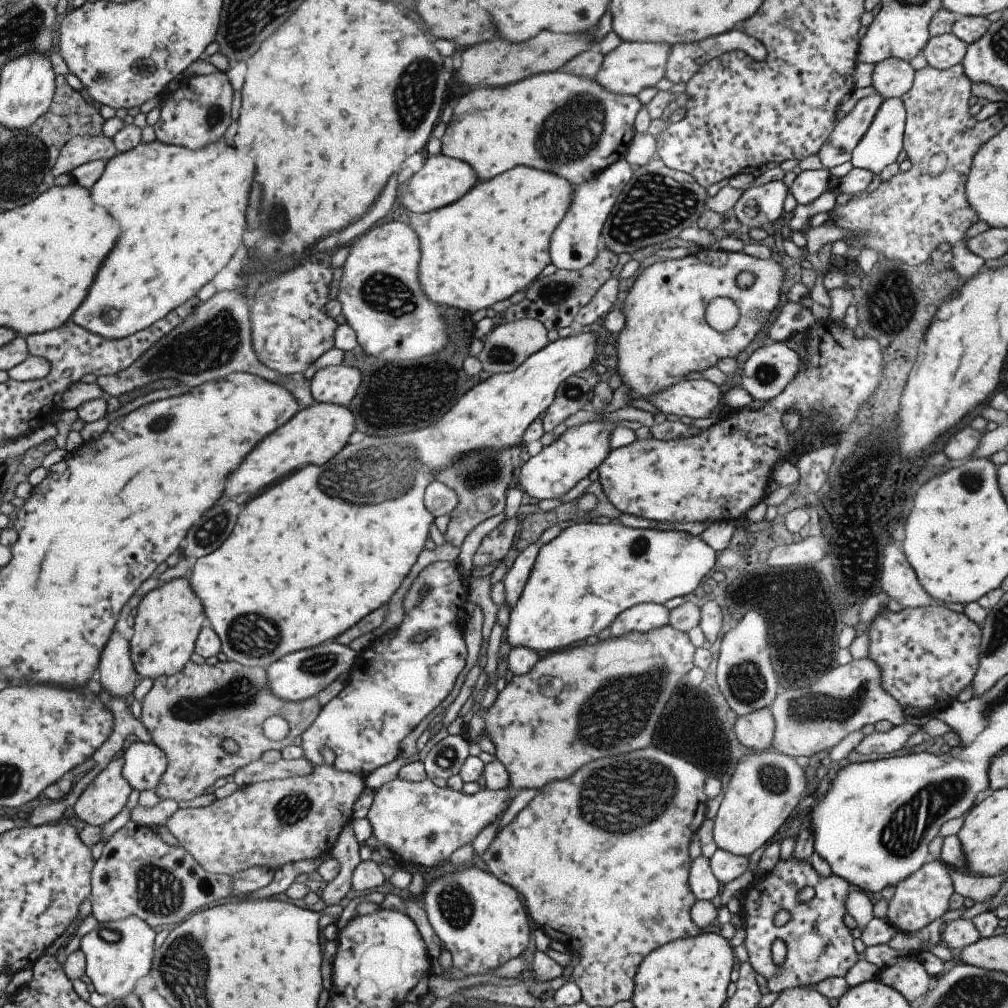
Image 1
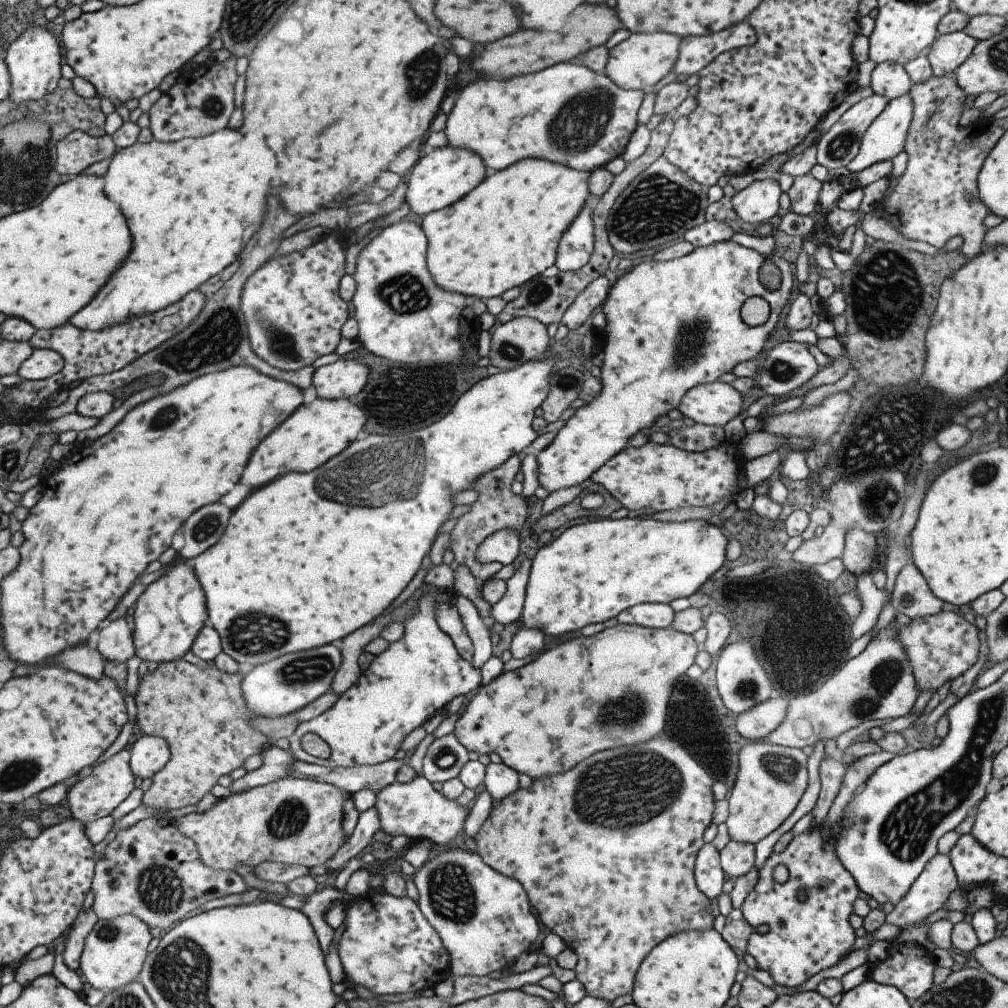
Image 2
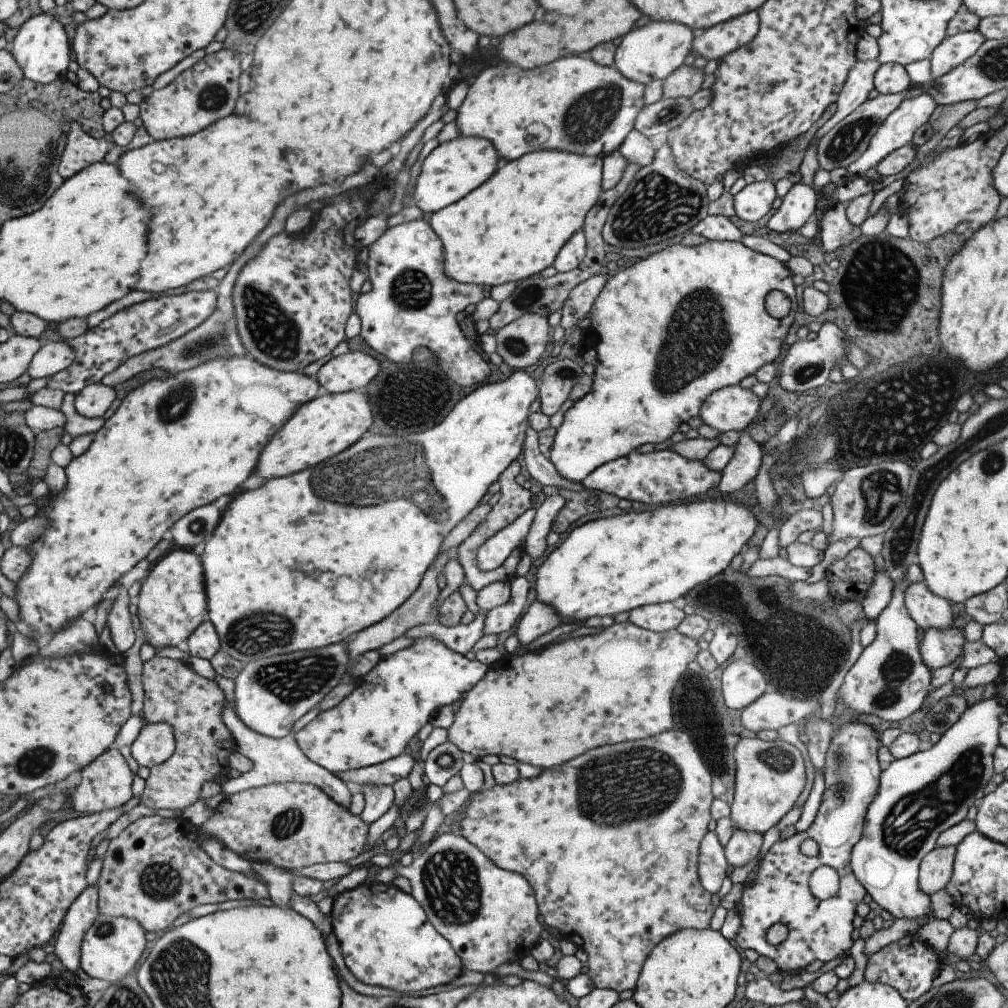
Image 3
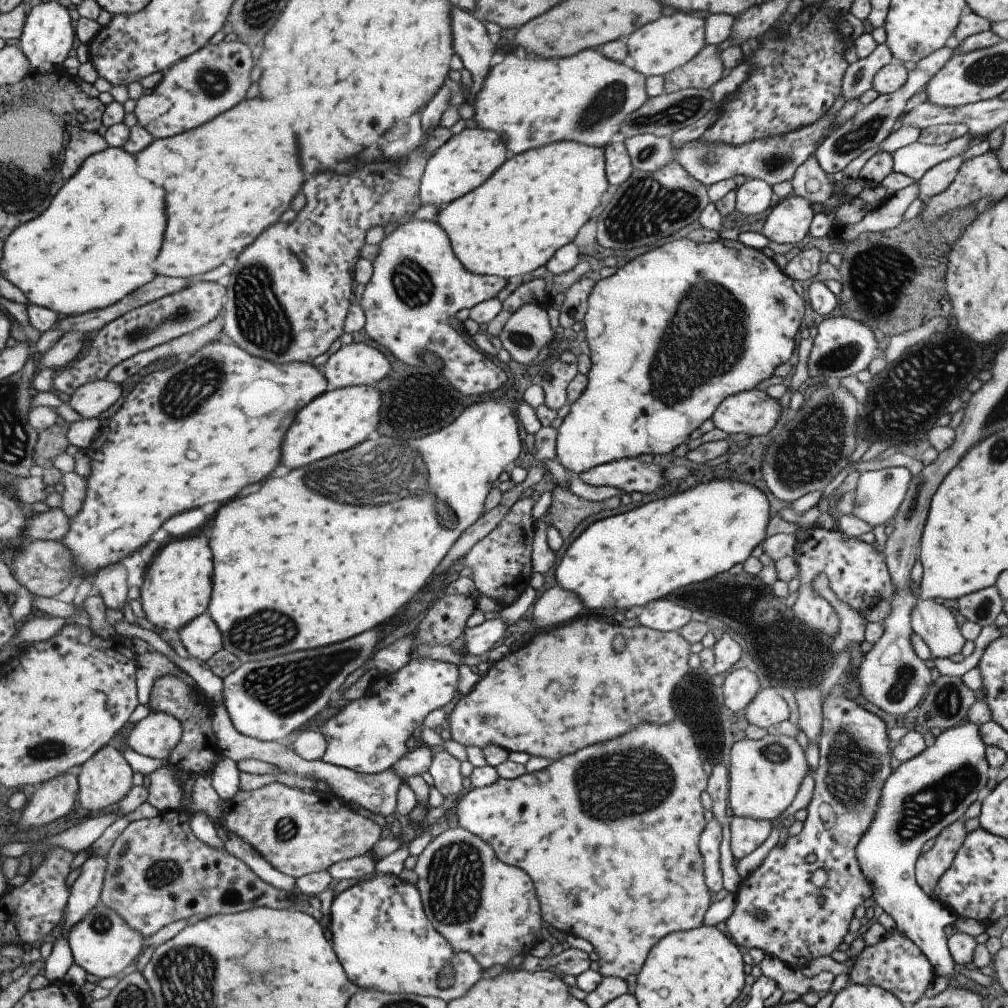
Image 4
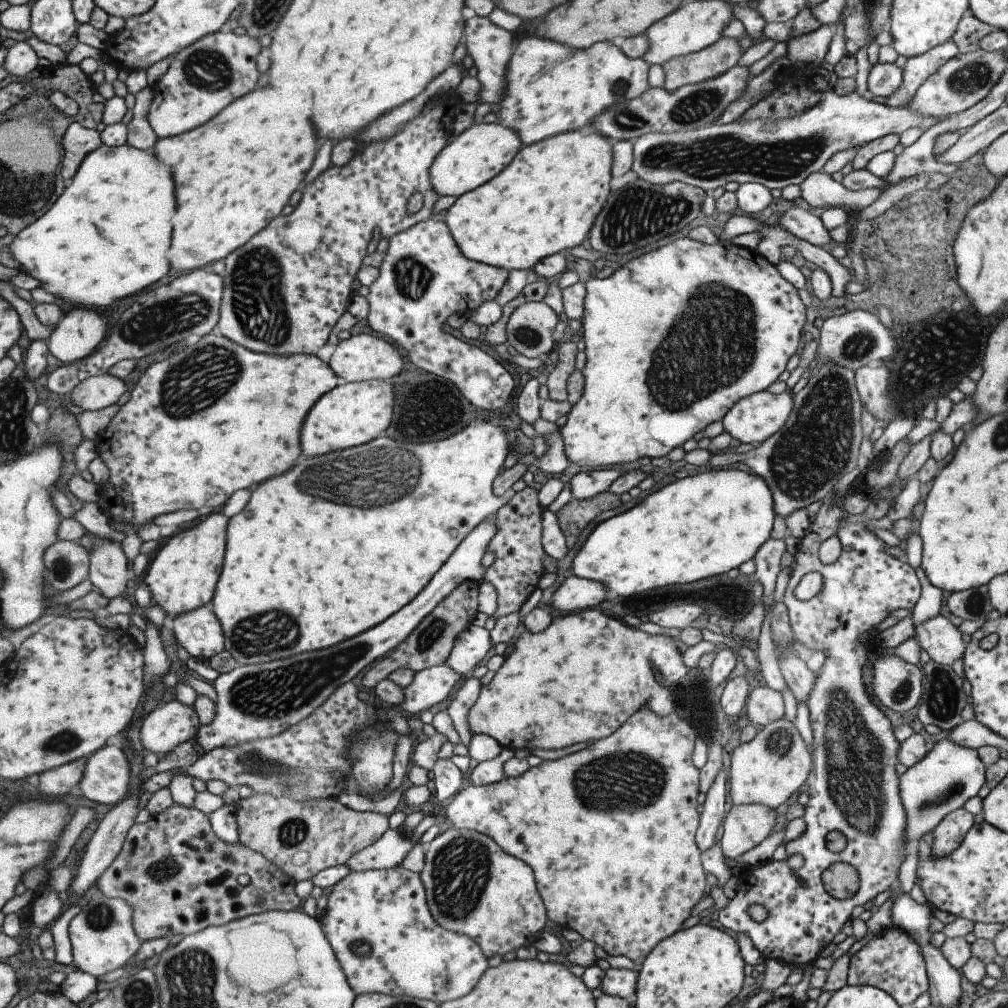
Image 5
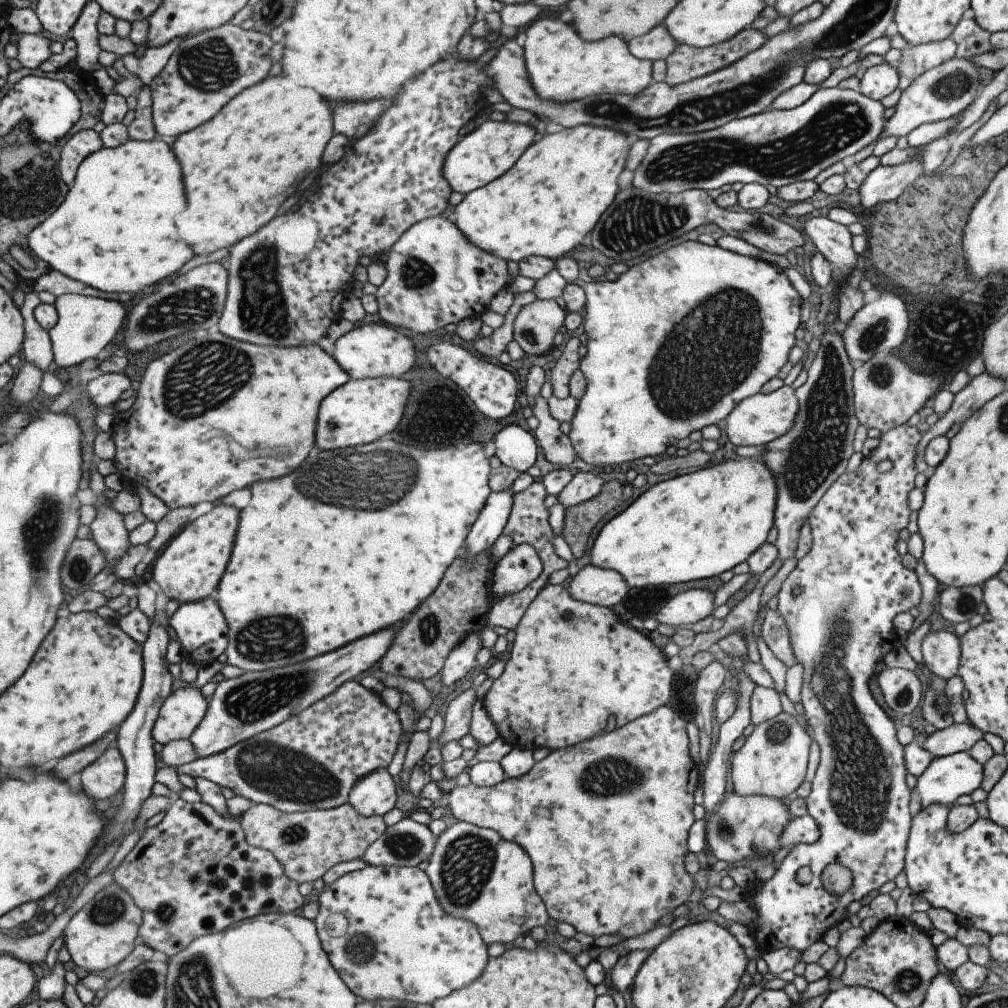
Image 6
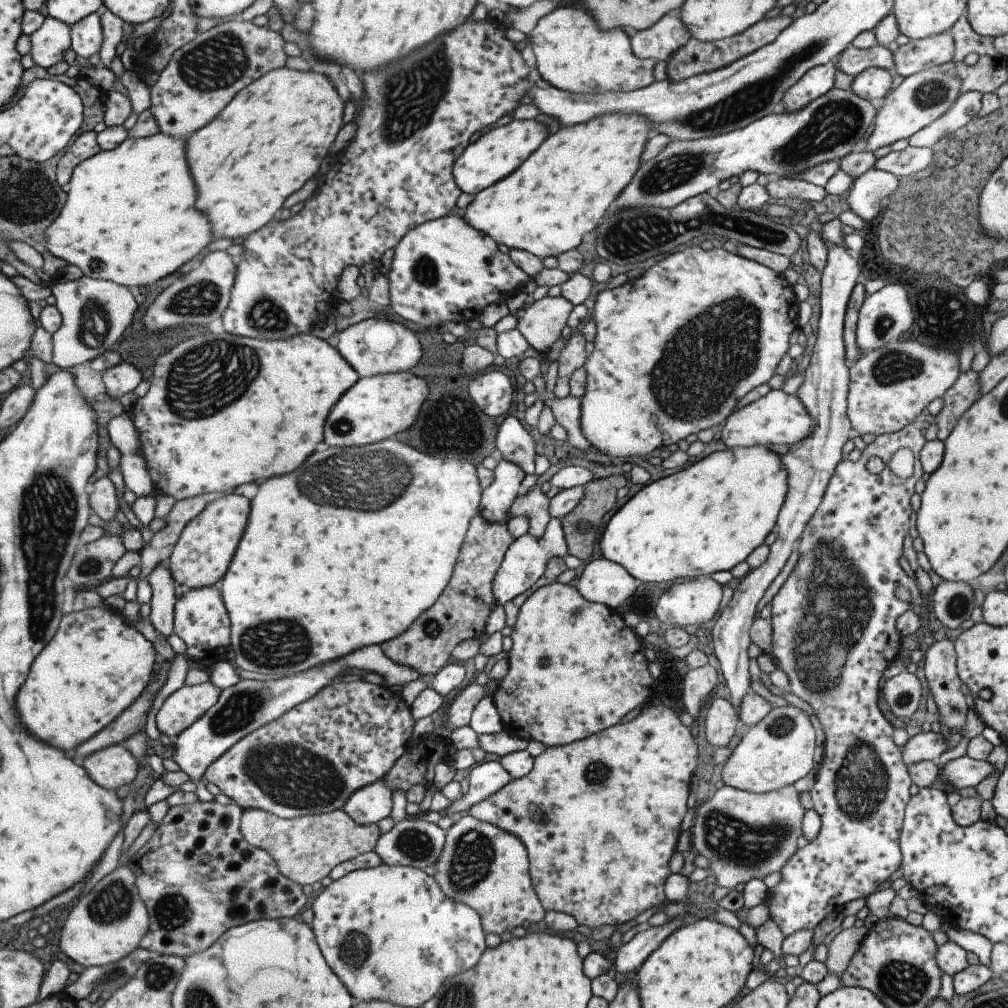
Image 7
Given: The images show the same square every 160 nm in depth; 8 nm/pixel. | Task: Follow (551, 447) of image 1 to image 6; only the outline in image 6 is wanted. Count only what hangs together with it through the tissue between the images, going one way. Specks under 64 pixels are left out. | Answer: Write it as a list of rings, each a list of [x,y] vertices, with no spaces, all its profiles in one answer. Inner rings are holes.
[[[697,241],[682,242],[645,262],[639,262],[637,266],[631,266],[629,270],[619,274],[613,282],[595,280],[586,283],[578,280],[576,283],[584,293],[583,332],[587,336],[587,354],[578,364],[578,369],[584,377],[585,391],[578,399],[575,413],[571,418],[568,438],[575,450],[575,456],[592,467],[621,465],[632,460],[659,456],[667,444],[683,440],[691,432],[701,431],[705,426],[716,425],[719,420],[726,418],[741,400],[758,394],[761,386],[776,376],[786,363],[788,353],[795,345],[795,331],[799,330],[801,326],[802,299],[781,269],[758,257],[740,256],[721,249],[715,244],[705,245],[699,244]],[[721,362],[747,362],[747,364],[745,366],[743,364],[741,366],[723,366]]]

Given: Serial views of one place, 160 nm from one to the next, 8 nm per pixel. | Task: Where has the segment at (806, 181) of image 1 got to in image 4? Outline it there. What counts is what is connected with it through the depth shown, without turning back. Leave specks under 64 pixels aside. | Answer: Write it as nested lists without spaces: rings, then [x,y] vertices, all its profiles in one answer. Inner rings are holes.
[[[795,194],[784,199],[782,202],[777,203],[769,212],[763,222],[760,233],[773,242],[791,243],[800,245],[809,236],[811,219],[813,218],[811,211],[811,203],[806,198],[797,197]]]

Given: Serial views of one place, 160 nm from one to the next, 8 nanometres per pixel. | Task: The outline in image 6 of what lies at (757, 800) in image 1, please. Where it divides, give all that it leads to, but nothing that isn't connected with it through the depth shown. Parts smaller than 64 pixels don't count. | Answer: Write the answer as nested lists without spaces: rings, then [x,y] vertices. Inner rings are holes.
[[[783,711],[751,729],[753,732],[741,741],[743,746],[731,756],[729,778],[733,794],[780,799],[795,792],[803,782],[811,744],[806,730]]]

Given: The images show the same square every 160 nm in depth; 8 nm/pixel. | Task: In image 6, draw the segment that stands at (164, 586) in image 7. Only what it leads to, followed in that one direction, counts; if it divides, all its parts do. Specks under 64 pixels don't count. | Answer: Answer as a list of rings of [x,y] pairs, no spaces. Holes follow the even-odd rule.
[[[155,611],[154,612],[154,615],[152,616],[152,621],[150,622],[150,625],[149,625],[149,628],[148,628],[148,633],[147,633],[147,636],[145,637],[145,640],[142,642],[142,667],[143,667],[143,676],[142,676],[142,683],[141,683],[141,686],[140,686],[140,689],[139,689],[139,692],[136,696],[136,701],[135,701],[135,704],[133,705],[133,708],[129,711],[129,714],[125,717],[125,720],[123,720],[123,722],[121,722],[121,724],[117,727],[116,729],[116,743],[117,743],[117,750],[120,752],[120,755],[121,755],[121,758],[123,759],[123,762],[124,762],[124,769],[125,769],[125,776],[124,776],[124,783],[123,783],[123,801],[122,801],[122,804],[121,806],[119,807],[115,817],[113,818],[113,820],[109,820],[109,822],[112,822],[112,826],[109,825],[109,822],[107,822],[107,826],[105,826],[105,830],[104,831],[108,831],[109,832],[109,835],[107,835],[107,837],[105,838],[106,840],[106,845],[100,849],[100,852],[95,852],[95,854],[98,856],[103,850],[104,848],[108,845],[108,843],[110,843],[112,840],[115,840],[115,838],[119,838],[119,836],[121,836],[121,834],[124,834],[127,835],[129,832],[131,832],[134,828],[133,828],[133,824],[135,824],[135,818],[137,818],[138,816],[138,810],[139,810],[139,807],[141,806],[141,803],[150,795],[150,788],[151,786],[153,786],[153,783],[156,782],[156,780],[154,779],[154,772],[156,771],[156,768],[155,768],[155,754],[153,753],[153,748],[151,747],[154,740],[152,739],[152,726],[153,726],[153,723],[155,722],[155,719],[157,718],[157,715],[158,715],[158,710],[159,710],[159,707],[161,706],[161,704],[163,704],[163,701],[165,700],[165,698],[167,698],[167,695],[171,692],[171,680],[173,678],[173,673],[171,672],[171,669],[170,669],[170,666],[169,666],[169,662],[168,660],[165,658],[165,655],[166,655],[166,646],[168,645],[168,642],[169,642],[169,634],[167,633],[167,625],[168,625],[168,617],[167,615],[165,615],[164,611]]]

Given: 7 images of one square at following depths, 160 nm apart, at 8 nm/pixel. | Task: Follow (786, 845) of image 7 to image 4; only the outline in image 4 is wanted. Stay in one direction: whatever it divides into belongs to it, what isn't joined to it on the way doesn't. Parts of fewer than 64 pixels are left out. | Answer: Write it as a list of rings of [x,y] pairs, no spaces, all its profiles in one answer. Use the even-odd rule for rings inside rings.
[[[729,814],[730,851],[735,860],[753,852],[767,838],[771,821],[746,819]]]

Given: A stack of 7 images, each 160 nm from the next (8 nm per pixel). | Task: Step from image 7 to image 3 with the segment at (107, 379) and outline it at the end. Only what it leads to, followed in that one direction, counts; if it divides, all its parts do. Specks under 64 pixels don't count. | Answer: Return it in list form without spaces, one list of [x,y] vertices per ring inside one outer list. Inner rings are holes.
[[[101,382],[88,384],[74,394],[73,406],[77,414],[85,418],[97,418],[103,416],[103,412],[115,400],[114,396],[113,389]]]

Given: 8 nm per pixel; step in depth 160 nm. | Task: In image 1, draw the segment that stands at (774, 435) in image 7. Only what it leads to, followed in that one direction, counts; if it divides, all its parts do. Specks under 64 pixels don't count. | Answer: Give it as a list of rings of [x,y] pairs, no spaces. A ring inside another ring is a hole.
[[[681,379],[646,400],[665,415],[704,419],[722,402],[722,396],[717,385],[707,379]]]

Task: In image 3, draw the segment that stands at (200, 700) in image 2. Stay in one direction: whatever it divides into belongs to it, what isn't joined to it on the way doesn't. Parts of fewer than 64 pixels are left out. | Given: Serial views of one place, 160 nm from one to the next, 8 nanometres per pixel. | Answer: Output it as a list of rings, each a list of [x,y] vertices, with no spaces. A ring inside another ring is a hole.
[[[157,655],[142,662],[140,681],[144,690],[143,723],[169,724],[174,734],[174,749],[167,760],[147,768],[143,792],[134,802],[147,808],[181,811],[197,800],[205,781],[217,780],[228,769],[228,756],[236,750],[229,729],[220,720],[225,704],[223,693],[217,683],[197,676],[183,660]]]

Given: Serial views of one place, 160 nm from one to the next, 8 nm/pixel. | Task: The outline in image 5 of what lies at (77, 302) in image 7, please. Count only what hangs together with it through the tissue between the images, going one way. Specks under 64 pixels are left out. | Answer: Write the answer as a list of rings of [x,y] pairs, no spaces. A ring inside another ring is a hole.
[[[72,306],[52,327],[46,341],[47,348],[59,362],[81,360],[103,340],[105,326],[107,323],[101,311]]]

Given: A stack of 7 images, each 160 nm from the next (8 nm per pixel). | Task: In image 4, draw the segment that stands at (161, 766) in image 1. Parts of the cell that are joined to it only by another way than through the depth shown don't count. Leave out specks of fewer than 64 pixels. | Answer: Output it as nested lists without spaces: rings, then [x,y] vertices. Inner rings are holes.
[[[153,711],[133,725],[128,745],[152,759],[165,759],[181,738],[181,723],[170,714]]]

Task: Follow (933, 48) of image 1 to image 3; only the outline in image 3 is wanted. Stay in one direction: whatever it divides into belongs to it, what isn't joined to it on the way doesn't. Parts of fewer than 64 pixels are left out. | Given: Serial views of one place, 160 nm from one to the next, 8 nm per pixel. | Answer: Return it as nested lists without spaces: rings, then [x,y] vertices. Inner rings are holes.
[[[977,30],[946,36],[927,58],[930,62],[931,78],[939,78],[958,64],[965,62],[985,39]]]

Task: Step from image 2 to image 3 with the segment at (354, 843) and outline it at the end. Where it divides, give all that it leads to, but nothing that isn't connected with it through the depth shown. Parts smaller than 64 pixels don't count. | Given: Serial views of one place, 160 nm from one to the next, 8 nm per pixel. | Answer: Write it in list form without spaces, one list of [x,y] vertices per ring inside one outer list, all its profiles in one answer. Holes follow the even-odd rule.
[[[362,784],[359,792],[363,794],[364,800],[364,806],[359,816],[366,825],[370,825],[383,816],[394,799],[392,785]]]

